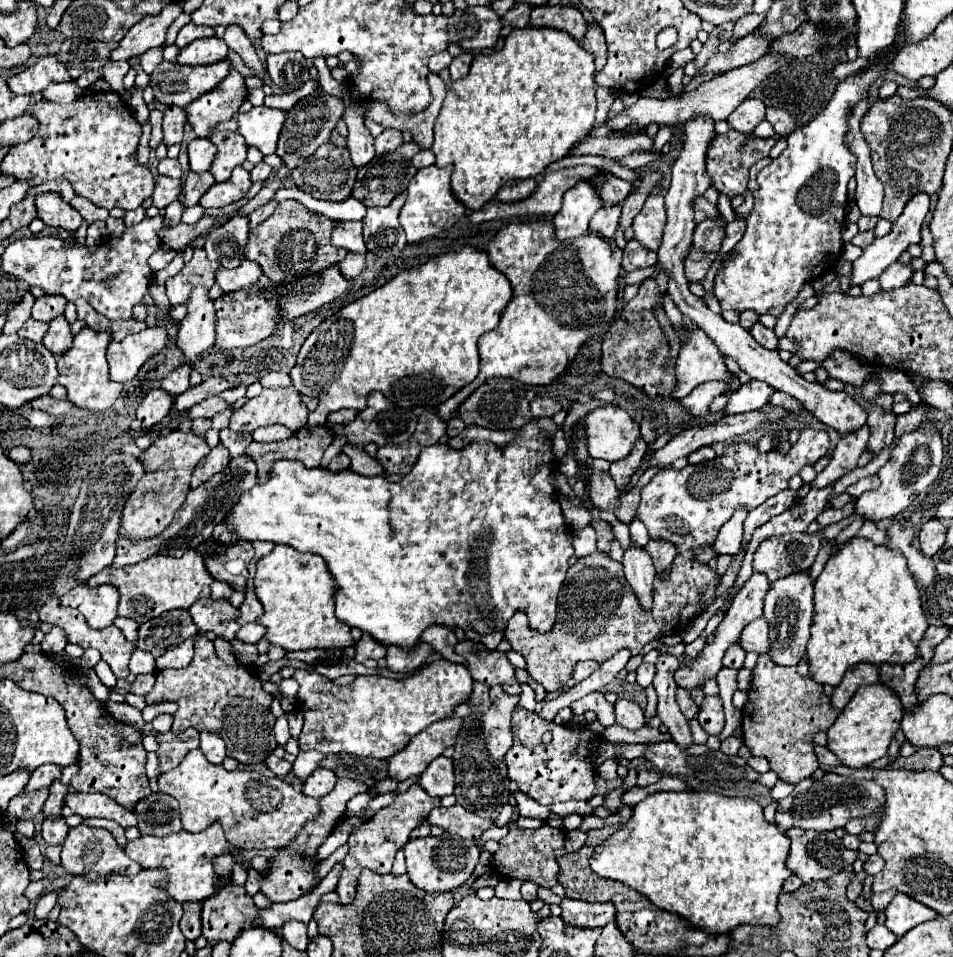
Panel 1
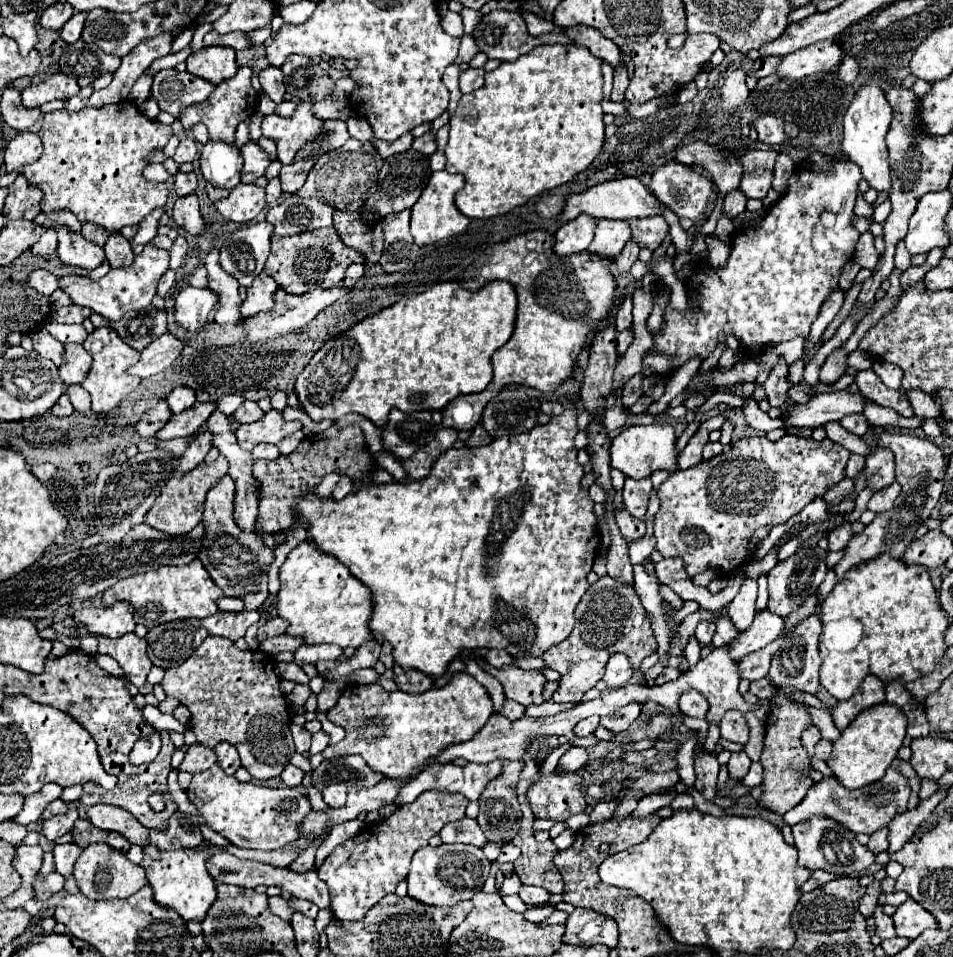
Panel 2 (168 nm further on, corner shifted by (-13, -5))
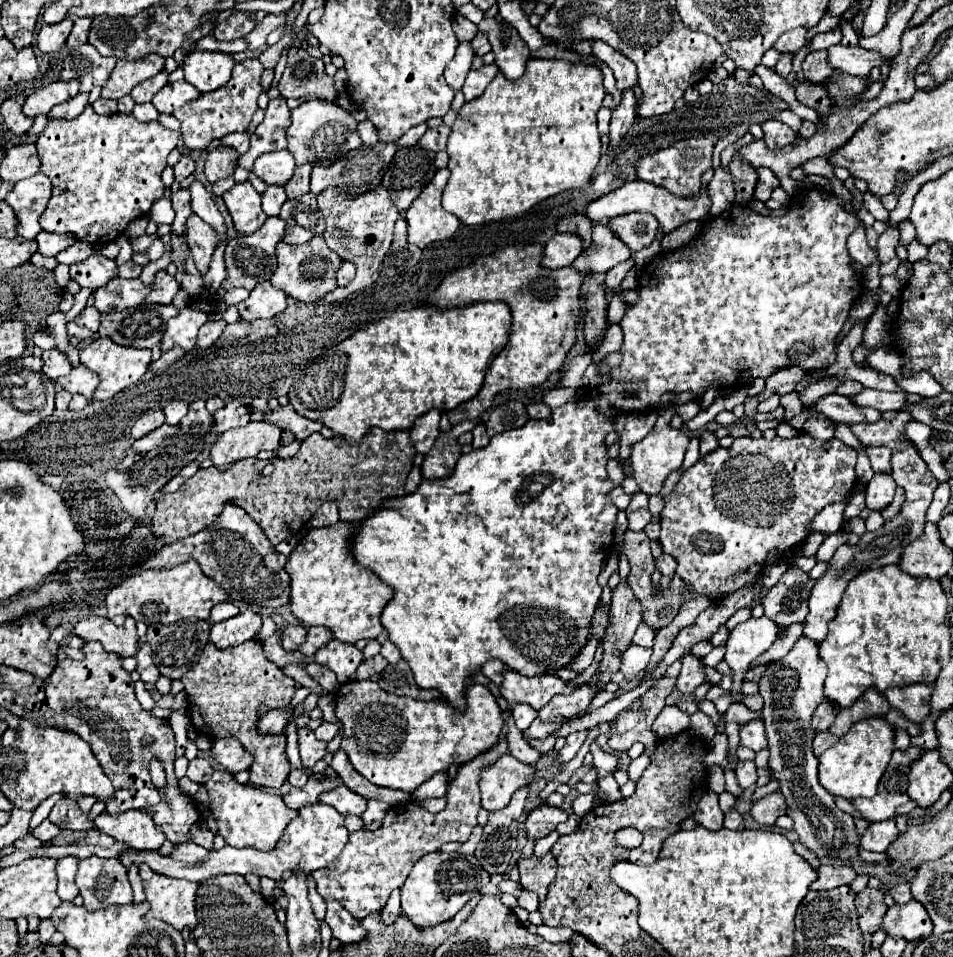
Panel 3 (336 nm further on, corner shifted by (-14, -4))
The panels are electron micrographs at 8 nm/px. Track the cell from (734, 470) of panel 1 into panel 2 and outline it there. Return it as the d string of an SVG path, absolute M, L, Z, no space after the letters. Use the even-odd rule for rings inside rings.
M785 435L773 443L767 437L743 437L725 447L715 459L671 473L659 487L661 507L655 515L657 551L663 557L681 557L689 577L709 567L731 575L753 559L757 543L775 525L787 523L807 503L823 497L829 487L845 479L849 455L845 447L829 439L817 443L811 437Z

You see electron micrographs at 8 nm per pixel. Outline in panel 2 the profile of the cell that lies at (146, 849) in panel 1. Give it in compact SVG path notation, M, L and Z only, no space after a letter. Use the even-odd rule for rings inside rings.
M179 849L179 851L163 851L163 859L155 861L145 857L141 867L147 873L147 883L153 887L153 899L161 907L173 909L183 921L203 921L207 909L215 901L215 881L207 873L205 861L211 857L209 851L195 849Z

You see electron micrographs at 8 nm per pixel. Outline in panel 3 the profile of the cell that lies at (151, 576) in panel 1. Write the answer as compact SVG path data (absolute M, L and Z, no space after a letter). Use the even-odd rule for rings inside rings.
M184 562L184 566L172 566L164 570L140 570L134 576L124 578L122 584L114 586L106 594L106 608L108 618L116 624L122 622L120 616L128 614L136 622L146 624L172 624L182 618L200 618L206 620L210 616L210 610L214 604L228 600L226 590L222 590L212 578L208 578L198 562Z

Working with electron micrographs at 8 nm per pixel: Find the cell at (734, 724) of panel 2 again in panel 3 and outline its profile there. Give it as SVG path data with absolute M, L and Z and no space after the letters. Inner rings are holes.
M750 720L740 726L740 744L752 748L754 752L768 746L766 734L764 734L764 722L762 720Z

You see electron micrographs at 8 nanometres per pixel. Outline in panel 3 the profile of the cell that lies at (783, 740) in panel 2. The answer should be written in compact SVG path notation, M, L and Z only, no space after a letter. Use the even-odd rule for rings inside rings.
M772 792L772 794L766 794L762 800L758 800L750 814L752 818L758 822L758 824L774 824L782 814L786 814L788 810L788 804L784 802L784 796L780 792Z

